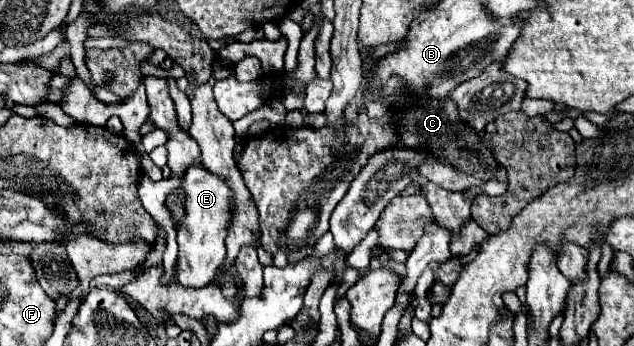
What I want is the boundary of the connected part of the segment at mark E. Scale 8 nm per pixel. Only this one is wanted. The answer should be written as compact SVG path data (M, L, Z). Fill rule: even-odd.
M202 165L190 167L180 185L184 191L184 217L178 223L178 259L176 259L176 281L182 287L200 289L214 281L220 265L226 259L226 233L232 213L234 195L230 187L218 177L204 171Z

